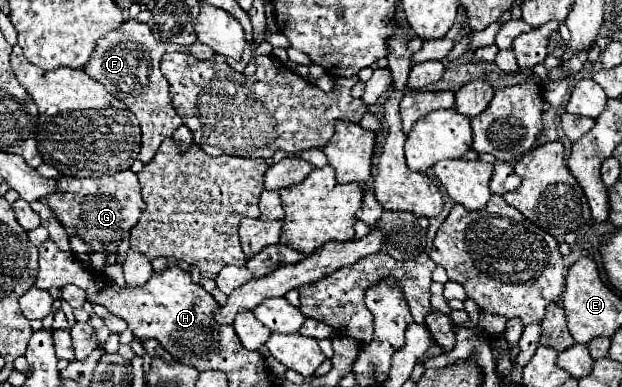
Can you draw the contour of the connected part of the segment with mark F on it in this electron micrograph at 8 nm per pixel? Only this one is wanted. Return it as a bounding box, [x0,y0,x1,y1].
[83,19,215,163]

